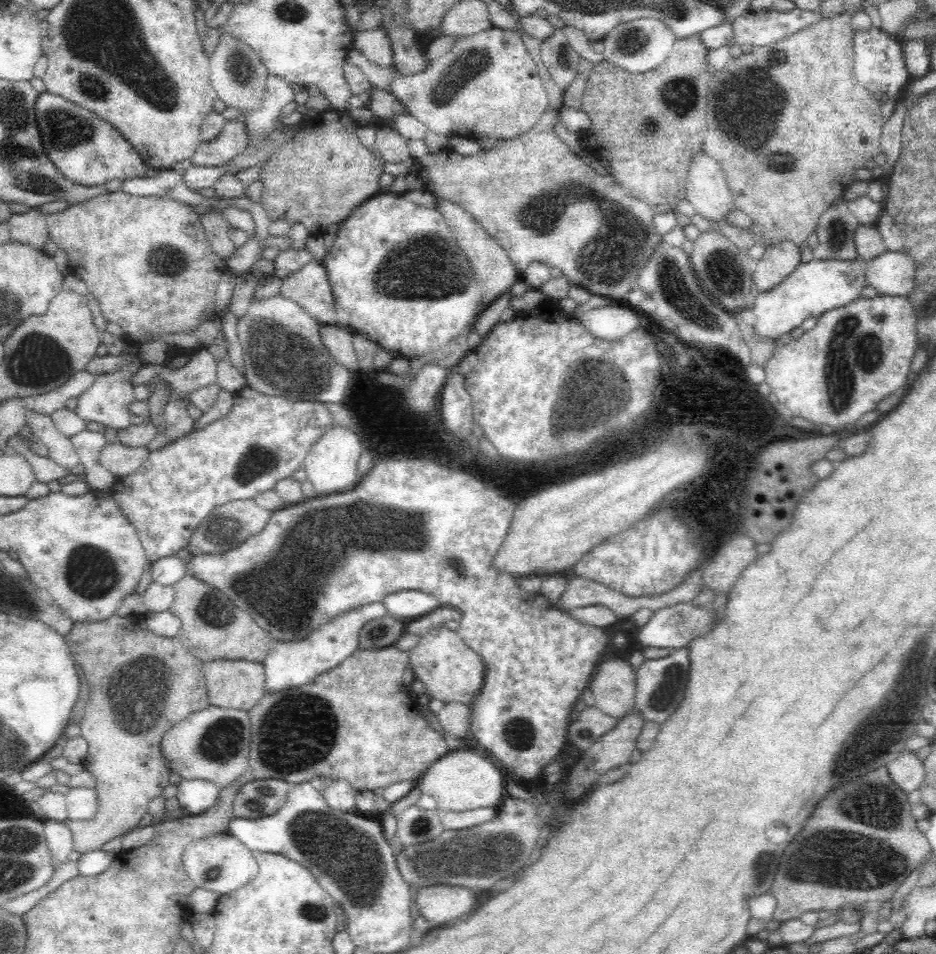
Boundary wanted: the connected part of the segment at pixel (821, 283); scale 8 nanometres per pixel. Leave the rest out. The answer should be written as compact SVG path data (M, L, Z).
M812 259L800 263L780 284L755 297L753 312L755 321L752 325L755 334L778 340L790 333L795 327L801 326L808 317L818 318L823 312L832 310L859 299L862 288L867 286L866 261L854 260L820 260Z

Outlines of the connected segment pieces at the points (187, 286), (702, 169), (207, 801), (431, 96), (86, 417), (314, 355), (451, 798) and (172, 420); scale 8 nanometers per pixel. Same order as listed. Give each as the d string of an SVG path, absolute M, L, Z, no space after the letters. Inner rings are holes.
M119 190L70 205L68 210L45 218L49 236L69 258L68 270L86 283L87 292L98 298L104 319L118 324L126 341L140 346L152 341L150 334L162 334L162 340L170 341L174 334L200 326L204 312L213 312L216 286L229 268L227 259L212 250L201 216L192 205L156 193L132 196Z
M694 155L686 177L686 194L696 213L710 221L727 223L727 215L736 210L724 173L710 155Z
M182 779L176 797L188 815L199 815L216 802L219 790L219 786L209 780Z
M494 26L460 39L448 53L430 62L423 72L392 78L390 92L407 108L408 113L427 126L430 134L511 139L530 130L549 106L546 88L520 35Z
M140 358L130 362L126 366L122 366L120 370L114 370L114 372L96 375L94 384L91 384L78 398L78 404L74 409L74 413L78 417L83 418L84 421L97 422L106 427L112 427L112 429L124 430L131 426L130 424L130 409L129 404L135 401L133 393L133 384L131 378L148 363L142 361Z
M279 294L272 298L253 300L245 314L237 320L237 336L243 347L247 386L270 396L291 401L342 402L344 392L354 380L352 372L340 366L320 338L320 323L316 322L297 302Z
M449 750L416 779L416 786L438 800L438 808L445 811L464 812L497 807L508 794L504 788L506 776L500 773L496 764L493 759L484 758L470 750Z
M172 388L169 394L169 400L165 404L164 415L166 429L162 435L157 435L150 442L146 449L152 453L159 450L162 446L166 446L174 440L184 438L184 435L194 432L194 420L188 414L186 405L191 402L189 398L178 399L178 393Z

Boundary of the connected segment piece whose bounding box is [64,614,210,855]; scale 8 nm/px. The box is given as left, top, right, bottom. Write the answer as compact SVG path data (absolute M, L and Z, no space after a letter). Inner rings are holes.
M113 614L100 622L73 622L64 640L90 689L90 700L80 722L81 737L88 743L82 765L94 775L98 810L88 820L66 819L64 822L73 836L72 848L81 855L101 849L105 842L136 828L148 812L148 802L160 796L169 784L170 770L161 751L164 733L193 712L208 708L210 703L203 661L184 649L178 635L168 638L154 634L147 627L144 615Z

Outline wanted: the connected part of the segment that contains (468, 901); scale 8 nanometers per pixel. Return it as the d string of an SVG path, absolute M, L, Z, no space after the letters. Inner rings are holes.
M448 884L424 886L418 888L416 894L416 906L420 915L436 924L446 924L452 918L466 915L474 908L477 901L478 898L474 896L472 890Z

